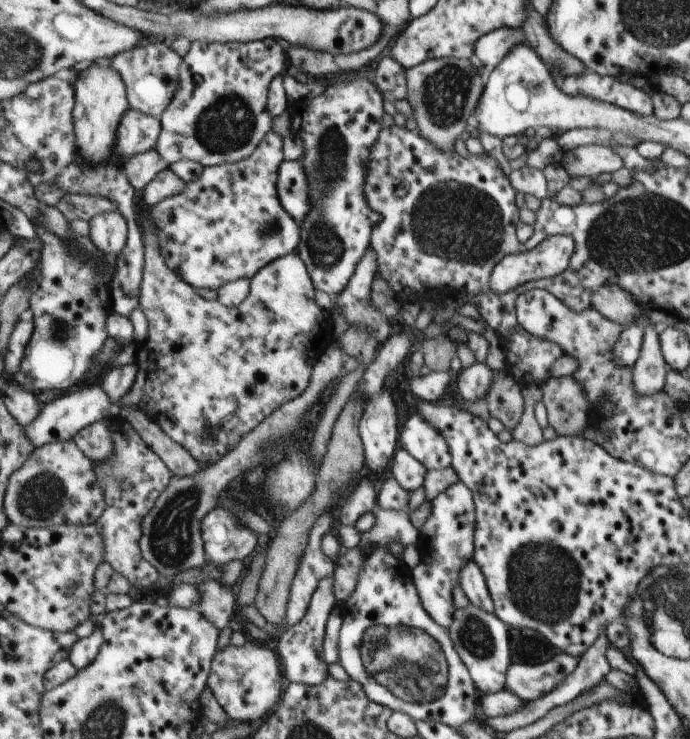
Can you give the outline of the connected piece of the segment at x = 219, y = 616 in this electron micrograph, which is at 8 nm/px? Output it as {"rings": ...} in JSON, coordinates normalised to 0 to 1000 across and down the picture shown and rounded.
{"rings":[[[300,785],[288,788],[286,792],[286,804],[291,804],[291,817],[288,828],[312,844],[317,853],[330,847],[330,836],[336,825],[342,823],[342,812],[335,802],[333,793],[320,793],[314,786]]]}

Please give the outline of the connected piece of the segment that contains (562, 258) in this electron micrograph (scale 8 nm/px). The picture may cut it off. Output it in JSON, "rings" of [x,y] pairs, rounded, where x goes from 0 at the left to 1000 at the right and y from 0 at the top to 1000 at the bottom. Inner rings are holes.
{"rings":[[[800,318],[791,325],[781,327],[780,333],[767,340],[758,340],[748,344],[738,344],[712,365],[709,376],[709,390],[717,398],[730,398],[748,388],[752,390],[761,382],[780,379],[781,376],[800,376],[813,371],[830,342],[830,322],[820,318]]]}

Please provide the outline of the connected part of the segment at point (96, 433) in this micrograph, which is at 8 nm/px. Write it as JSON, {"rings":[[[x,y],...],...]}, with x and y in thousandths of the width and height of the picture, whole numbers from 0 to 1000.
{"rings":[[[154,570],[120,579],[106,595],[133,625],[152,625],[164,617],[164,593]]]}

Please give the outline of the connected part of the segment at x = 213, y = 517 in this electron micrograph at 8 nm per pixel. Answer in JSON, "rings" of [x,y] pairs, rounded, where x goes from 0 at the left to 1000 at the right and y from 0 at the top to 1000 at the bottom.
{"rings":[[[332,687],[312,689],[291,704],[291,728],[300,760],[320,769],[336,758],[357,762],[380,731],[358,717]]]}

